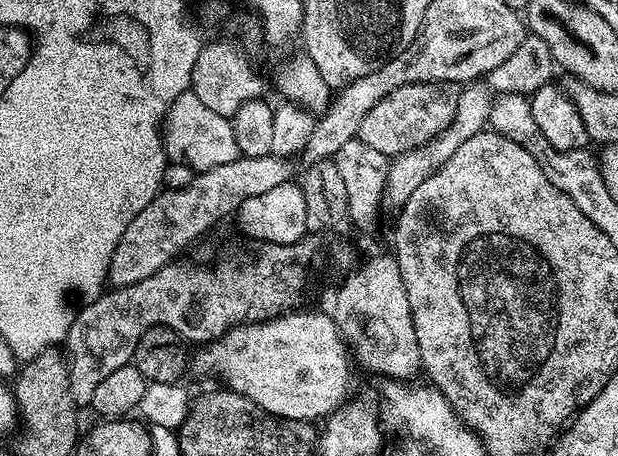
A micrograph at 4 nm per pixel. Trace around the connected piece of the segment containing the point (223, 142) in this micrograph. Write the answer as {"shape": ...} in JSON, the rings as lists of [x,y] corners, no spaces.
{"shape":[[[183,90],[170,104],[164,117],[162,127],[164,136],[164,152],[169,159],[189,166],[192,172],[218,168],[221,164],[230,164],[230,160],[241,157],[236,139],[235,125],[229,119],[218,116],[198,100],[198,96],[191,90]]]}

